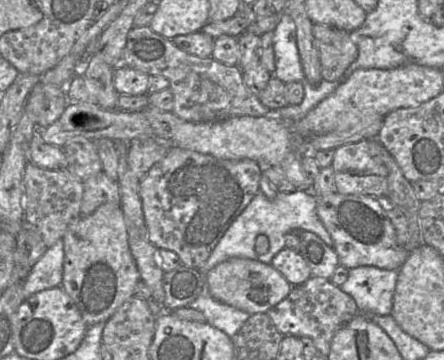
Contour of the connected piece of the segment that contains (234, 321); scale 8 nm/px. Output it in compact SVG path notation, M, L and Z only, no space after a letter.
M210 292L201 294L189 307L201 311L205 315L207 323L230 337L239 331L251 315L214 299Z

